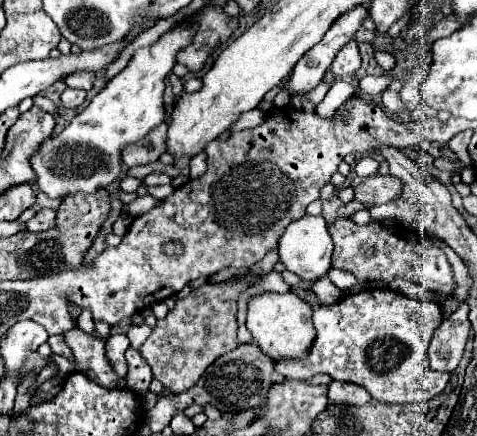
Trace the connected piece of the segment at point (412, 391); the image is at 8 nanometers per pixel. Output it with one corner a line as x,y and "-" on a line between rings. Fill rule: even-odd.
367,288
359,294
349,294
341,302
335,302
331,306
325,306
317,300
317,296
309,294
305,298
313,308
313,324
317,330
315,346
311,346
311,354
305,358
305,362
279,362
275,366
275,372
283,378
295,378
295,380
307,380
315,374
329,374
337,382
353,382
363,386
371,398
383,400
383,402
427,402
433,396
441,394
443,388
449,382
449,374
435,372
429,368
427,350
431,336
435,328
443,322
439,304
435,302
423,302
407,298
395,290
389,288

